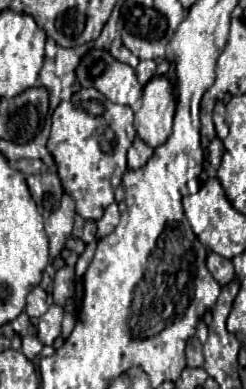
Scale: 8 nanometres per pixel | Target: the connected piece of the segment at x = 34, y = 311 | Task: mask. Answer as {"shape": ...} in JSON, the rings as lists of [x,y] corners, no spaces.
{"shape":[[[28,294],[24,312],[26,312],[30,318],[38,318],[40,314],[44,314],[44,310],[48,310],[46,300],[44,300],[44,298],[40,298],[40,296],[32,296],[32,294]]]}

